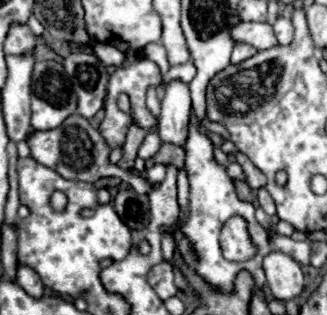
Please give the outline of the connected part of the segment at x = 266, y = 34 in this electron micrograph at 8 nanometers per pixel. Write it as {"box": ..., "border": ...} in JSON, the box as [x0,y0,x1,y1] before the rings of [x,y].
{"box":[232,22,278,50],"border":[[[242,22],[236,28],[232,28],[232,38],[236,42],[250,44],[256,50],[266,50],[278,44],[274,30],[268,22]]]}

